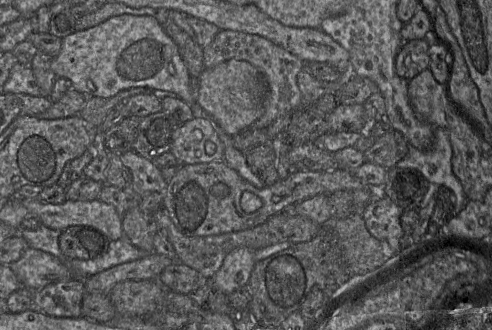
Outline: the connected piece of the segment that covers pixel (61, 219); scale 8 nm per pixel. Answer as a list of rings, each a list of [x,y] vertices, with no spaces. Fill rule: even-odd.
[[[21,200],[29,214],[41,225],[59,232],[73,226],[91,227],[116,241],[123,236],[122,217],[114,206],[102,202],[66,200],[63,204],[51,205],[35,200]]]

